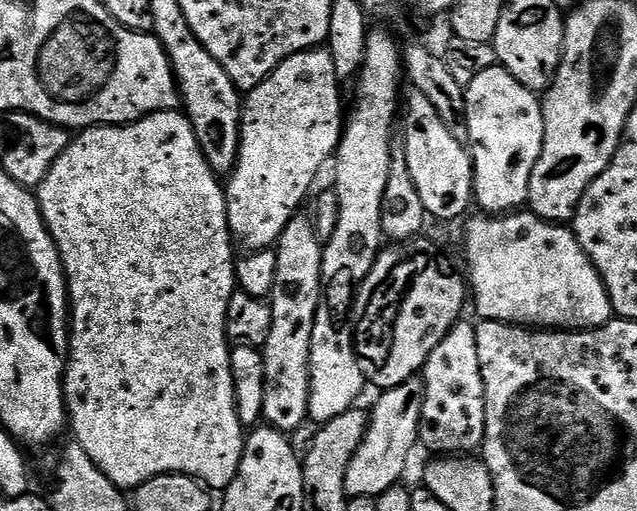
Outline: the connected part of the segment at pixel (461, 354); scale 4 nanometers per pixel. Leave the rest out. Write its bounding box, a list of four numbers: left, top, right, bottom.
[419,320,485,456]

